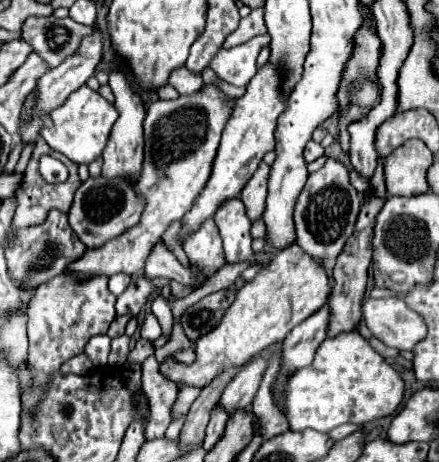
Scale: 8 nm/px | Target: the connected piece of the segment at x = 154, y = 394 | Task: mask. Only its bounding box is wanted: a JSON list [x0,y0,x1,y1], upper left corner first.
[141,355,177,439]

